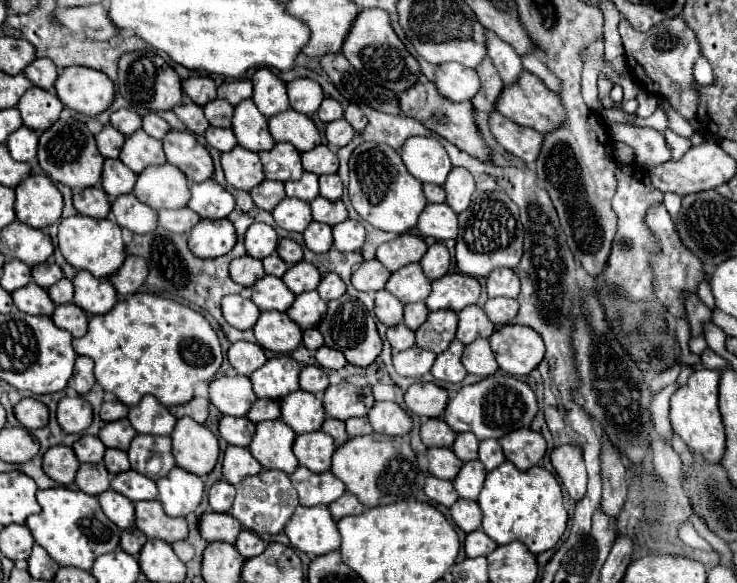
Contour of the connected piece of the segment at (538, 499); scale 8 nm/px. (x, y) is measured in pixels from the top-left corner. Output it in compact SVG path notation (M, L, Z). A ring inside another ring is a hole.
M512 462L500 464L488 474L484 488L478 496L478 506L482 508L482 530L498 544L510 544L520 540L528 546L532 554L552 550L562 538L568 516L562 502L562 490L558 480L542 466L532 466L522 472Z

